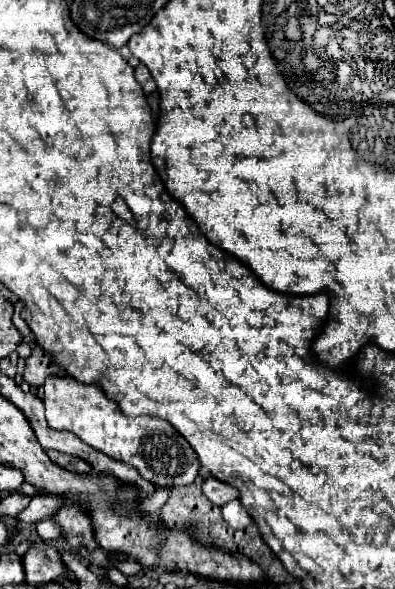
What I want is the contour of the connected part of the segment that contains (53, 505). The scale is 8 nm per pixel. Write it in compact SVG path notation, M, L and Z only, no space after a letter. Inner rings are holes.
M33 496L31 504L23 512L19 512L17 520L25 522L25 524L35 524L35 522L51 518L61 506L63 506L61 498L55 498L55 496Z

